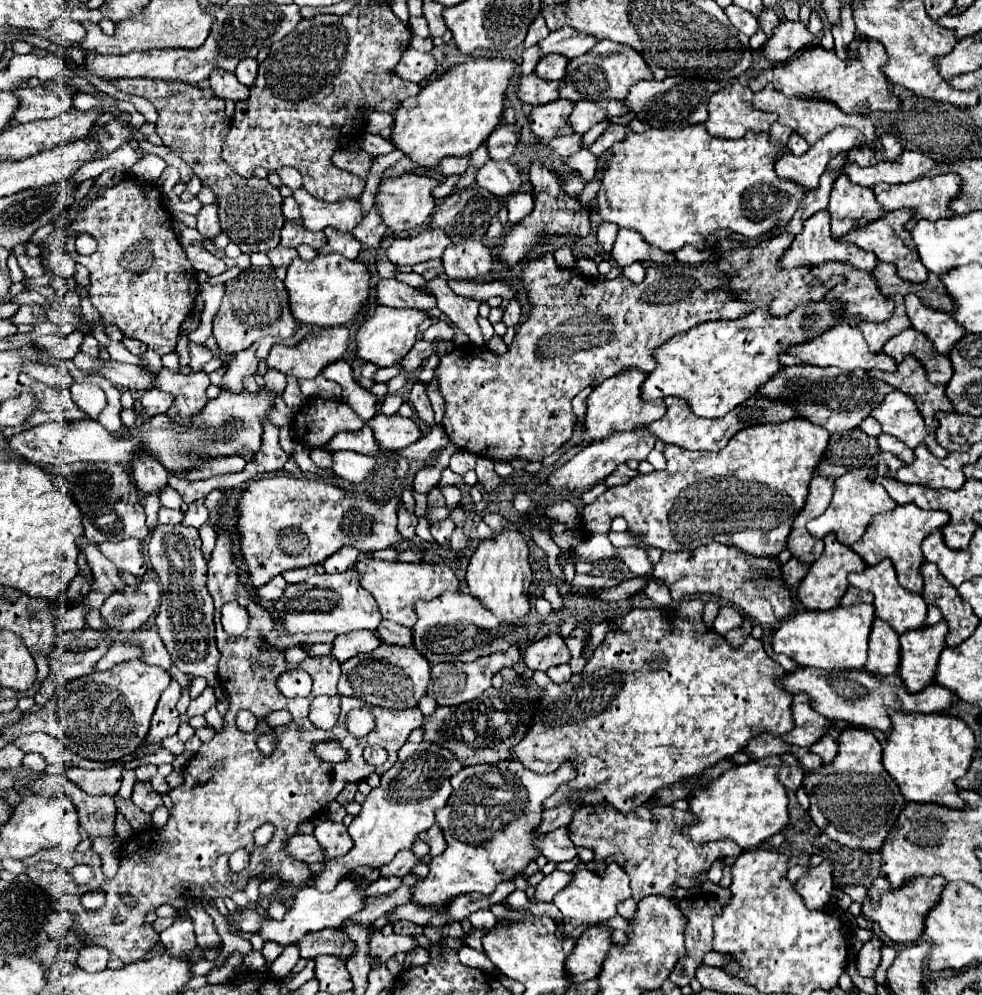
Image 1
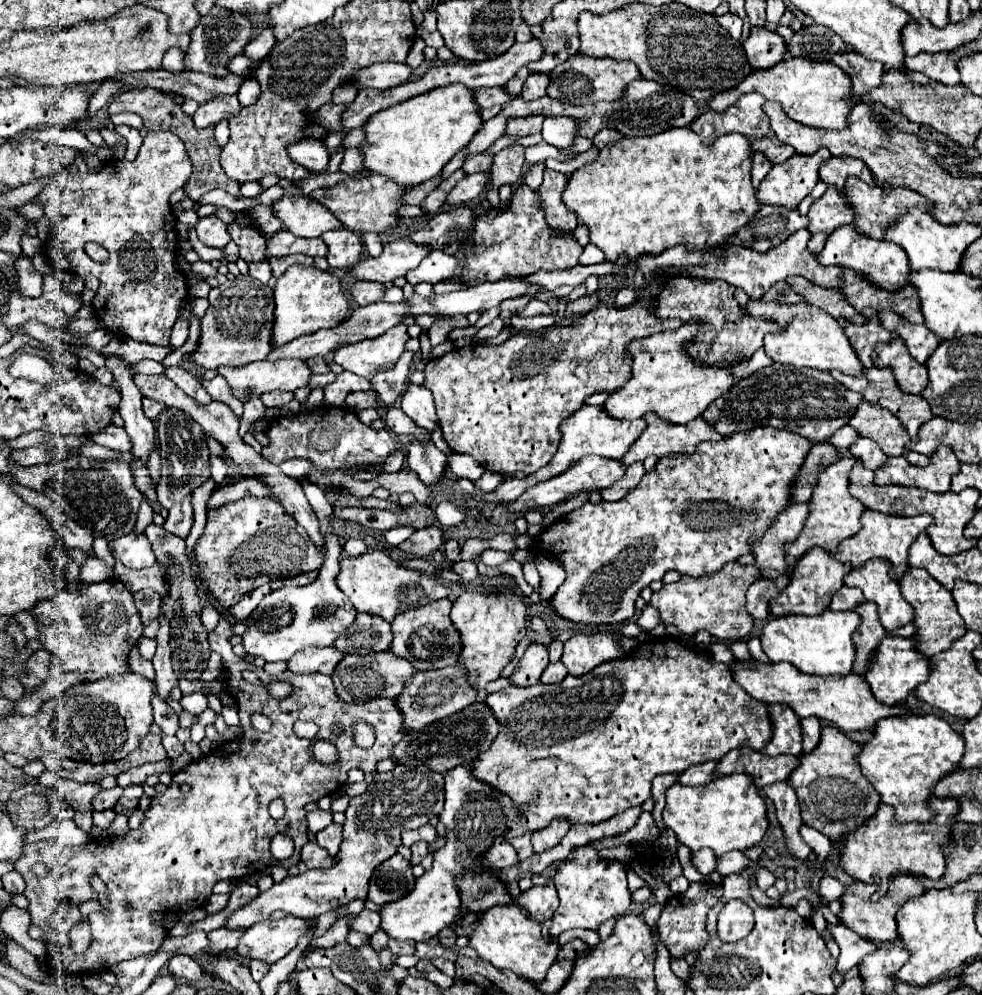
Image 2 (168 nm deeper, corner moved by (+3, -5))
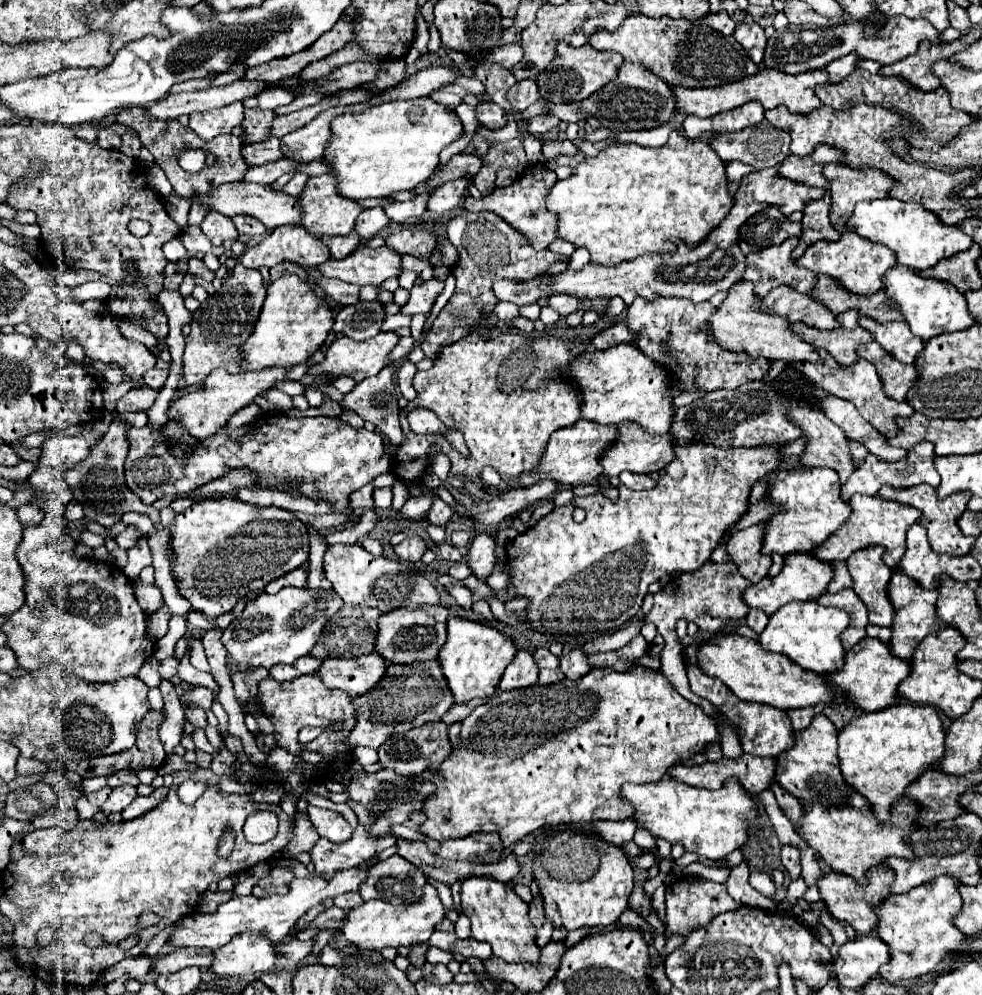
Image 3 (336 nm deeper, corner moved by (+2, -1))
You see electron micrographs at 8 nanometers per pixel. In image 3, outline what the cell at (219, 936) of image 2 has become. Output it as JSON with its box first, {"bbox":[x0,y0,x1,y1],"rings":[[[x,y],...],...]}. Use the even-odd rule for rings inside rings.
{"bbox":[155,947,213,975],"rings":[[[179,947],[169,955],[163,955],[155,961],[155,971],[161,975],[167,975],[171,971],[197,965],[201,969],[209,967],[213,963],[213,951],[209,947]]]}

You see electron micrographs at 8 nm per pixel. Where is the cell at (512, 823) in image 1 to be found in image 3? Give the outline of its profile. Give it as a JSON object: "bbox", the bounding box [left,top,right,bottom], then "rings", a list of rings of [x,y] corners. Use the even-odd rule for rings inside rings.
{"bbox":[329,883,445,949],"rings":[[[427,883],[425,891],[421,895],[421,899],[417,903],[409,903],[409,905],[391,905],[391,903],[383,903],[383,901],[367,901],[361,907],[355,907],[349,911],[345,925],[343,925],[343,935],[339,939],[331,939],[329,945],[335,949],[341,949],[345,945],[357,945],[361,949],[383,949],[383,947],[399,947],[399,945],[415,945],[415,943],[423,943],[429,939],[429,935],[433,933],[435,925],[441,923],[445,917],[441,899],[437,889]]]}

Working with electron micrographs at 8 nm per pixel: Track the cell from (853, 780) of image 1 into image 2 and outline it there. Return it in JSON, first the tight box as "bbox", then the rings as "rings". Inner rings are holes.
{"bbox":[786,727,880,839],"rings":[[[824,727],[820,733],[820,743],[814,751],[802,753],[798,757],[798,767],[786,779],[786,783],[796,791],[798,805],[802,809],[802,821],[824,833],[828,839],[840,839],[852,827],[866,823],[880,805],[876,791],[860,773],[856,755],[860,745],[850,741],[838,727]]]}

